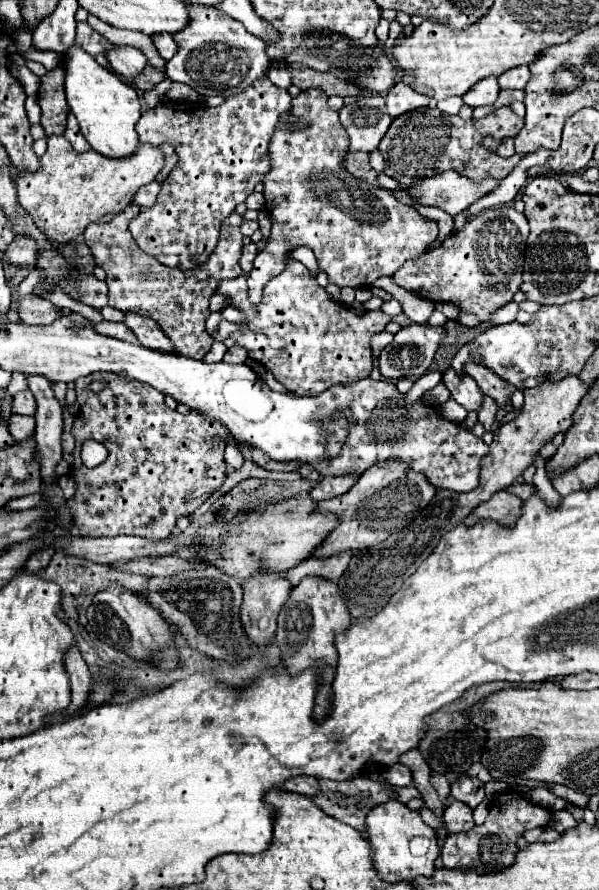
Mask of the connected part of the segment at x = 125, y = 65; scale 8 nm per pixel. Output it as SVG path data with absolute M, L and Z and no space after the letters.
M116 45L114 51L108 51L106 57L108 57L114 73L118 73L124 79L136 79L138 75L142 75L142 71L146 69L146 63L148 63L146 55L136 47Z

